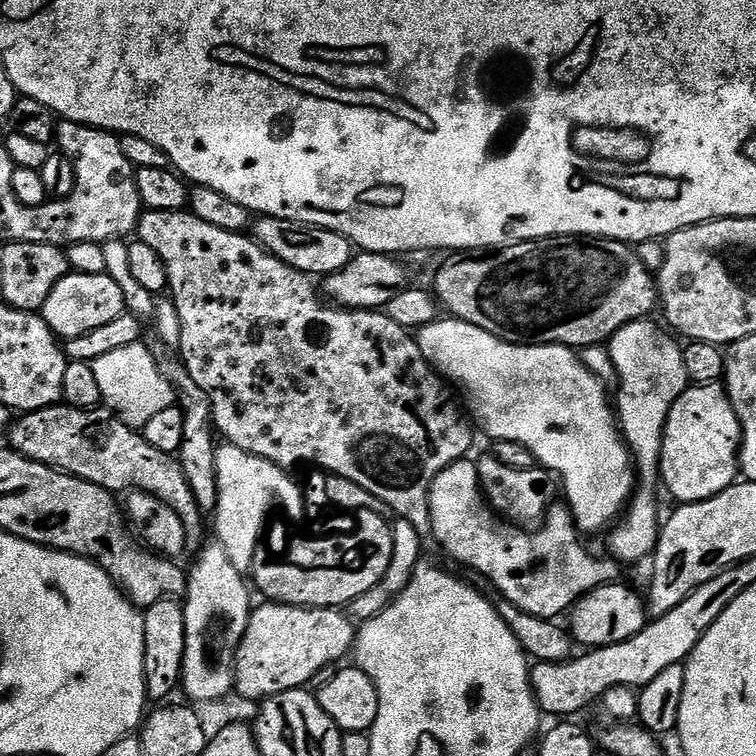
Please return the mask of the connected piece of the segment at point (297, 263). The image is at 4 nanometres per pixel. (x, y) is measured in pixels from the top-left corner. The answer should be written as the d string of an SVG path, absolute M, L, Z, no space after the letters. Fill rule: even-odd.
M257 215L251 221L250 235L267 252L274 254L274 258L286 262L286 266L303 272L309 278L323 278L340 272L342 266L349 264L354 255L352 241L347 240L342 234L297 220Z

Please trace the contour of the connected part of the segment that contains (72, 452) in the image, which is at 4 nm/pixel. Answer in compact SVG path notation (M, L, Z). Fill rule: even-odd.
M53 406L37 412L25 412L12 424L7 447L47 468L77 476L97 484L113 494L127 494L133 490L148 492L159 503L170 506L182 522L185 549L197 551L205 541L204 513L186 482L179 459L171 452L150 446L137 429L124 424L111 411Z

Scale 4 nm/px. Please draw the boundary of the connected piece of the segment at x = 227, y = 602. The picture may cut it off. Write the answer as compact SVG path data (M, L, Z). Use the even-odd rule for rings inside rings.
M218 542L205 543L186 576L186 595L183 597L186 644L180 670L182 692L192 702L225 699L234 688L236 651L248 629L254 601L248 597L245 577L230 562L226 550Z

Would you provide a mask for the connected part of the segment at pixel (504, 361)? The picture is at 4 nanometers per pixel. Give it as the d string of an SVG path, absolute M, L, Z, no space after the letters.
M441 318L435 320L433 324L422 326L415 333L415 337L418 342L418 350L422 350L422 354L429 366L436 369L441 376L451 381L454 388L454 383L456 383L457 389L455 388L455 391L458 393L458 396L458 391L460 391L461 397L459 396L459 399L462 401L467 415L471 417L475 427L479 431L481 428L486 435L492 436L491 439L493 441L509 440L510 442L522 442L522 446L526 446L530 450L530 454L534 454L539 467L547 470L549 473L555 474L558 480L558 475L560 475L561 481L559 480L559 483L562 485L562 496L563 492L565 496L563 499L566 501L567 507L572 513L572 518L576 522L577 529L581 533L587 534L587 532L602 531L623 510L624 503L632 496L632 456L628 453L628 448L624 445L624 440L620 437L619 430L616 429L616 420L612 417L612 408L608 405L608 398L604 394L605 385L602 383L600 377L595 376L585 366L583 359L573 349L564 348L561 344L511 344L505 340L498 339L494 334L490 334L478 326L455 318Z

